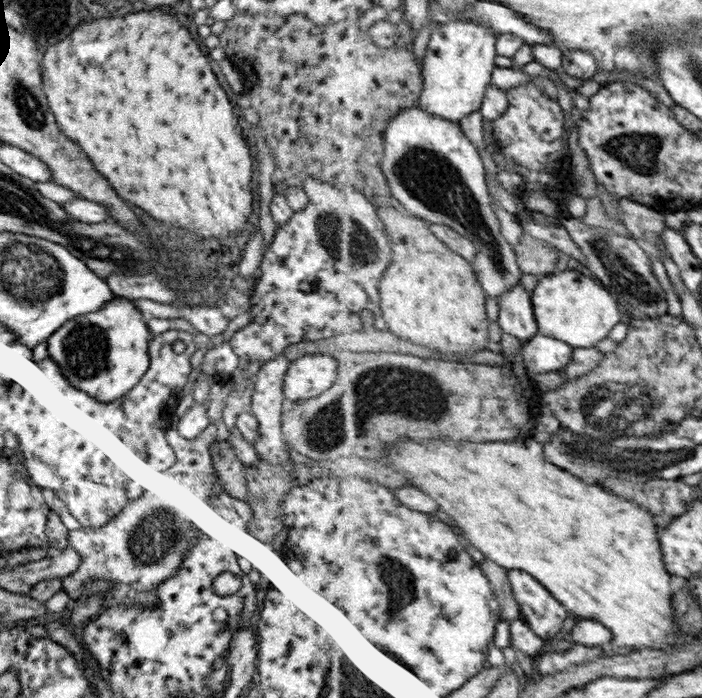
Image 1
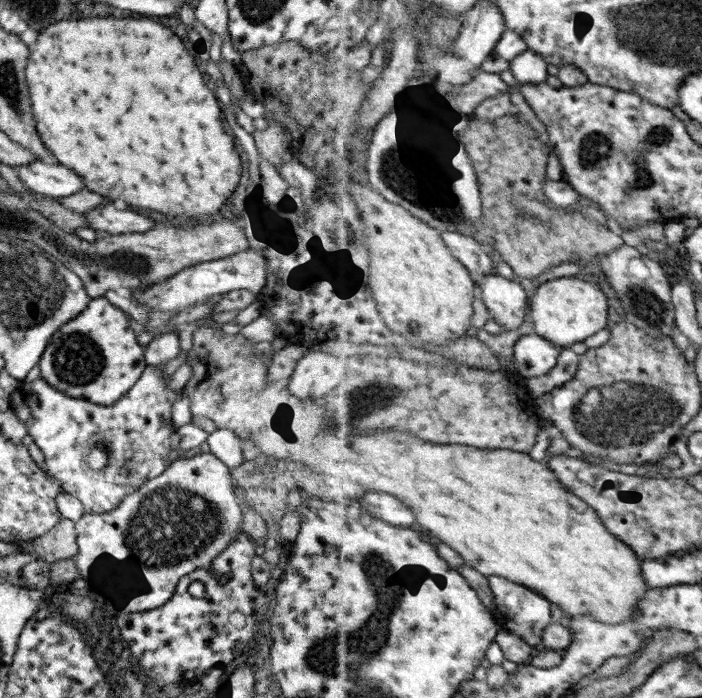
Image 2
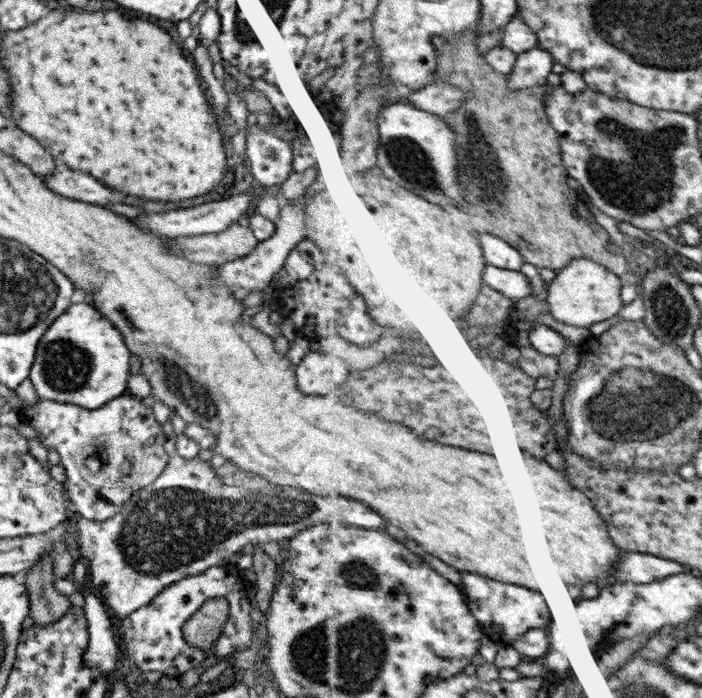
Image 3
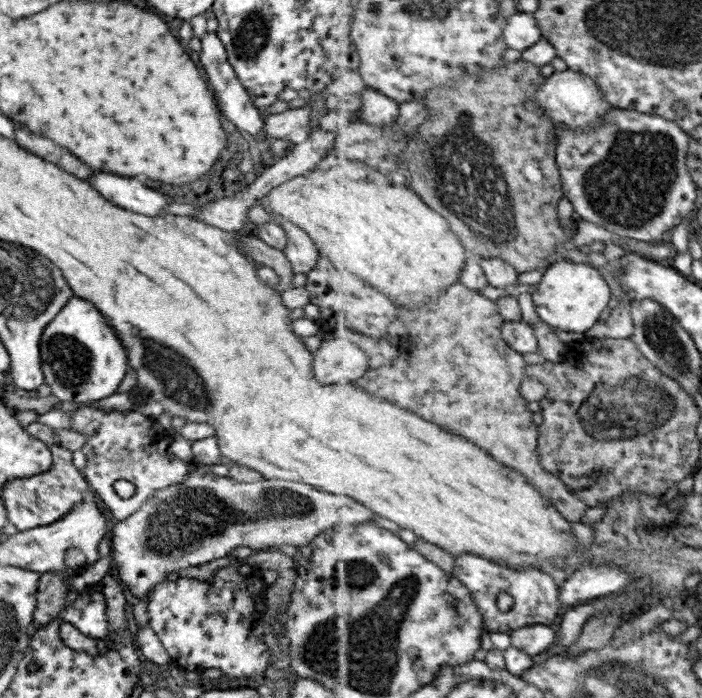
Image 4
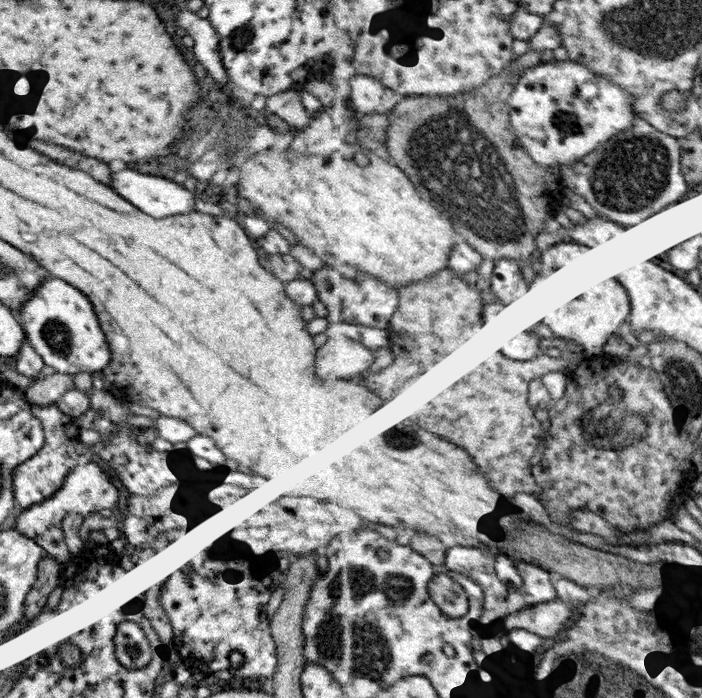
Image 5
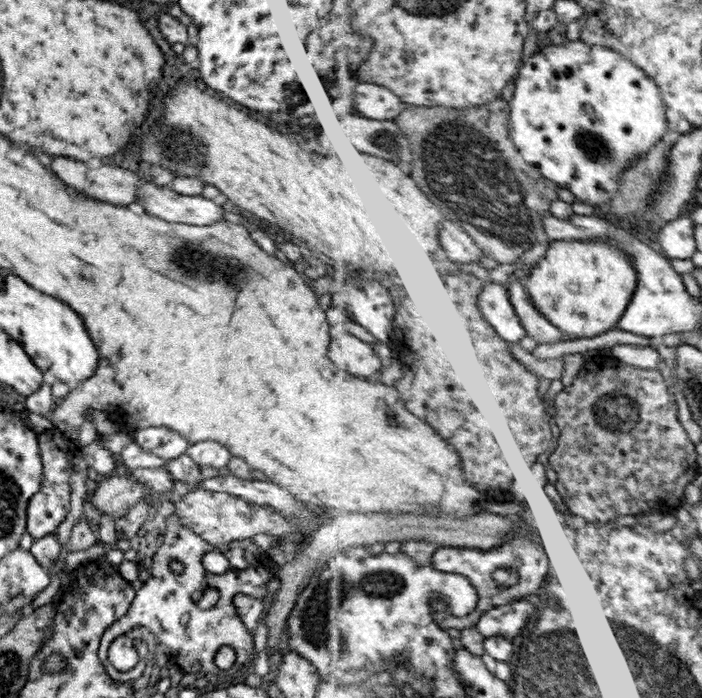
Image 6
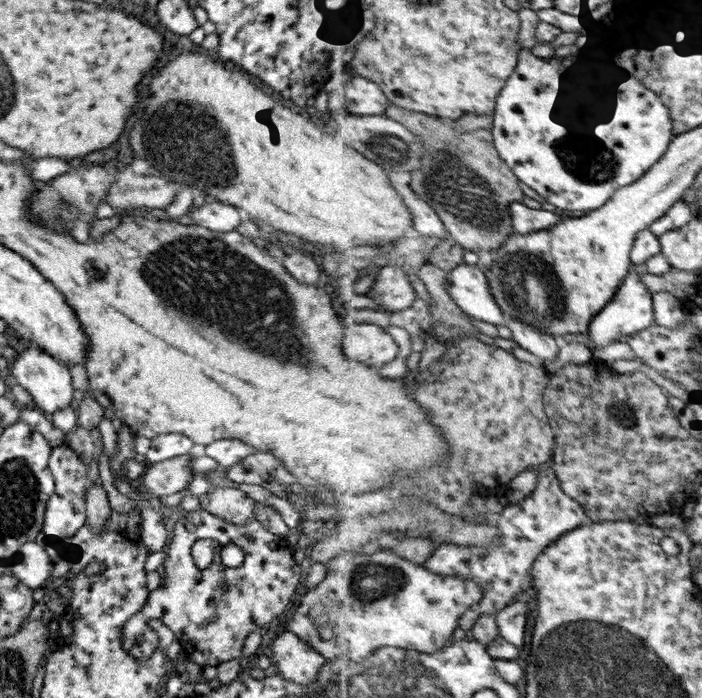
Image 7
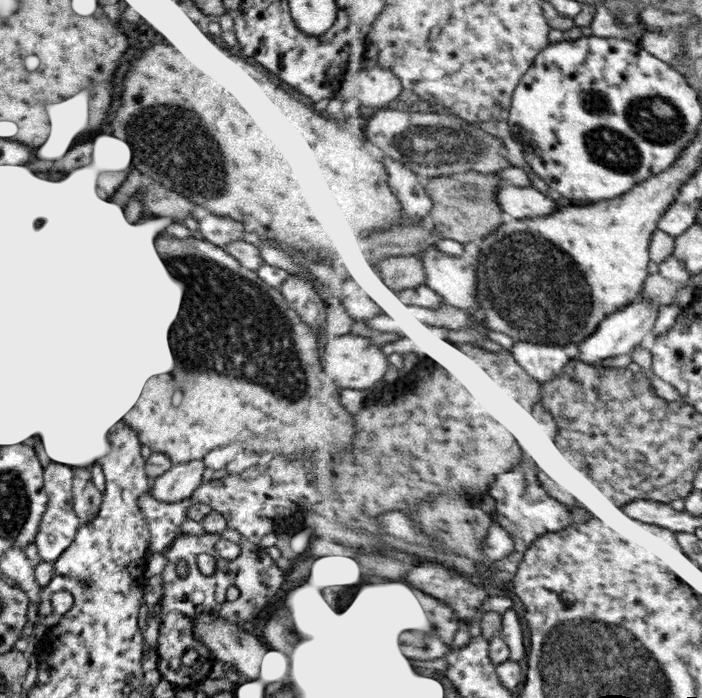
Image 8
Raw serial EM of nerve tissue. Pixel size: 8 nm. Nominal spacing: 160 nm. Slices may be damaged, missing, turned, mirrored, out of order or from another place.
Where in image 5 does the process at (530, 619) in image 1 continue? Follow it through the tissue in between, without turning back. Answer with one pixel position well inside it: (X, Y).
(480, 565)

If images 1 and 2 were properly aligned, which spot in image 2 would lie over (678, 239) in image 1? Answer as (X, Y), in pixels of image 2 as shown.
(674, 245)

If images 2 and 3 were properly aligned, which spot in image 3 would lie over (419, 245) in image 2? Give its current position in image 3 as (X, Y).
(433, 238)

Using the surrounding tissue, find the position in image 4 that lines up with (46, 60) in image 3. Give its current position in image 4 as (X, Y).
(48, 59)

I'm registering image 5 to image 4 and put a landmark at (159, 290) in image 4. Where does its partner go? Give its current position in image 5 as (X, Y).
(152, 281)

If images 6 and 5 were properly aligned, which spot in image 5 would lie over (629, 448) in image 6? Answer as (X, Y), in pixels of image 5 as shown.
(623, 461)

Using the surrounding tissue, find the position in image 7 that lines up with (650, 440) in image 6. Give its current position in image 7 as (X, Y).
(656, 443)

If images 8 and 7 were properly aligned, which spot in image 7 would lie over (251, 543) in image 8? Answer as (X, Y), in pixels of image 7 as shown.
(274, 529)

